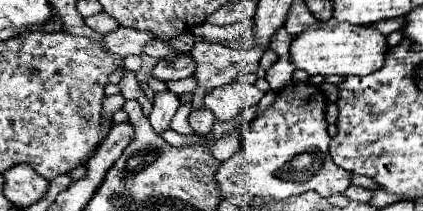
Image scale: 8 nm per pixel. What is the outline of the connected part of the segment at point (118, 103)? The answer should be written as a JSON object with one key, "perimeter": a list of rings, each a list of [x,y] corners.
{"perimeter":[[[111,95],[111,97],[107,97],[105,103],[103,103],[103,121],[109,123],[111,113],[115,113],[117,109],[121,109],[123,103],[125,103],[125,97],[123,95]]]}

